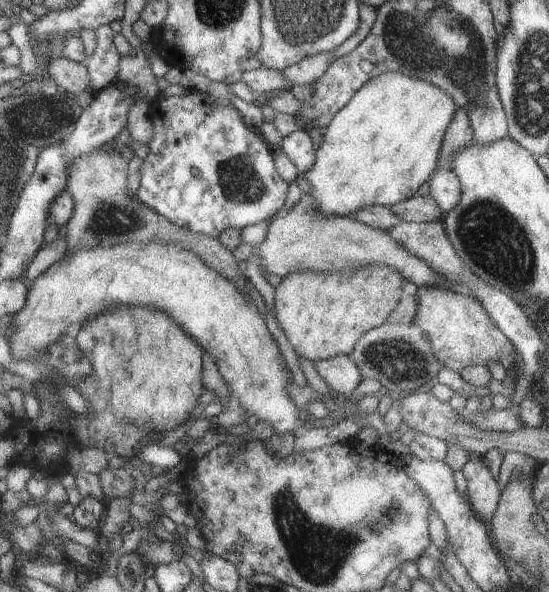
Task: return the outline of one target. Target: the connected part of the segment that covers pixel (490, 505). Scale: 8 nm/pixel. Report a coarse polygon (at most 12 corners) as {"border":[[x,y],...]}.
{"border":[[472,455],[464,465],[464,495],[489,525],[501,497],[500,484]]}

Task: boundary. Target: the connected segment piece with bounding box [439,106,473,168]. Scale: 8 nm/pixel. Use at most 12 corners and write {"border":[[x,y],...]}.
{"border":[[457,106],[443,138],[439,168],[470,144],[473,130],[467,112]]}

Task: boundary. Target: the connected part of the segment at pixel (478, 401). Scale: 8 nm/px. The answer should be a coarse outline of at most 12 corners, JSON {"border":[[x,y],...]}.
{"border":[[472,397],[458,413],[482,430],[522,428],[514,408],[493,410],[490,399]]}

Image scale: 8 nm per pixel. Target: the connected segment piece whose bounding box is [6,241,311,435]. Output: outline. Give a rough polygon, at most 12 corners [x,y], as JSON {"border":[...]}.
{"border":[[173,244],[81,247],[8,339],[40,351],[110,304],[166,311],[251,420],[300,434],[284,357],[232,281]]}

